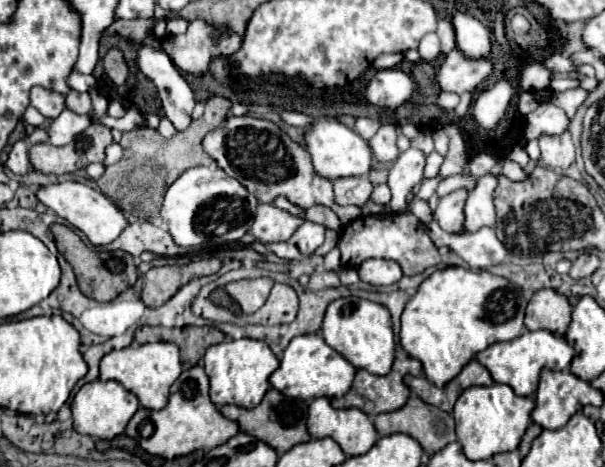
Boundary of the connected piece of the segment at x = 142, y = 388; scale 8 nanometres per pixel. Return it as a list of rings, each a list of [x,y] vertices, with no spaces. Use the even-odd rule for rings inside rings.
[[[146,343],[146,345],[130,345],[120,351],[110,351],[100,361],[100,379],[102,381],[118,381],[128,391],[132,391],[140,405],[146,409],[164,409],[170,395],[170,385],[180,377],[182,373],[182,361],[180,361],[180,349],[174,343]]]

